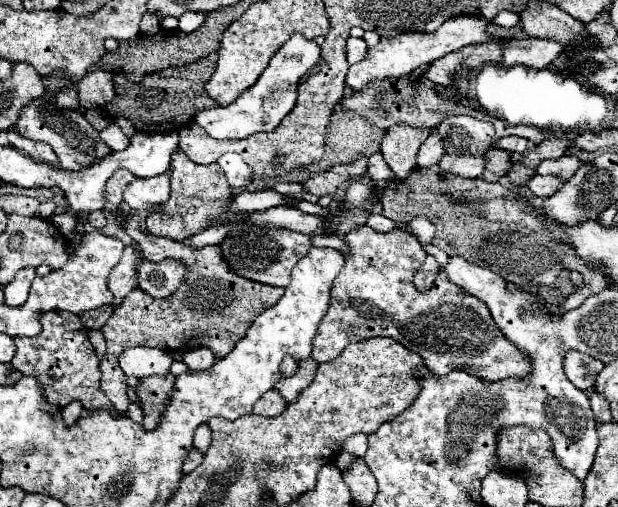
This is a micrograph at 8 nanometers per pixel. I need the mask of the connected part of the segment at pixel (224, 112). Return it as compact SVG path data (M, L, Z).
M299 32L293 34L277 50L277 54L273 54L267 68L259 76L259 80L247 92L243 92L237 98L237 102L229 104L227 108L217 106L211 110L203 110L195 116L195 122L201 124L207 130L207 134L213 138L247 138L255 132L275 130L279 126L279 122L293 110L293 106L297 102L299 80L305 76L307 70L311 70L319 62L319 58L321 58L319 52L321 50L315 40L305 40Z

